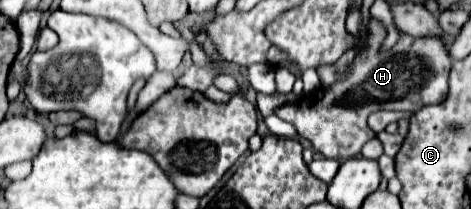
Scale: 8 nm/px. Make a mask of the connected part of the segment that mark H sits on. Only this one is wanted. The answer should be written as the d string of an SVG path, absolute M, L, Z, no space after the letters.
M370 20L368 46L356 54L352 74L346 82L322 86L316 92L304 94L298 102L280 106L274 112L284 122L290 122L298 136L306 138L324 158L334 158L338 162L358 158L362 146L376 138L376 134L368 128L366 118L380 108L416 112L422 106L446 100L452 60L444 44L438 38L410 38L408 34L402 34L398 46L380 52L384 34L384 28L376 20Z

